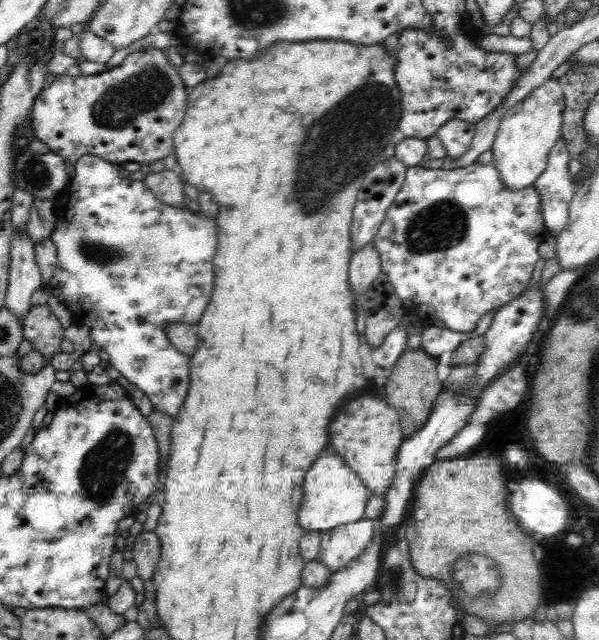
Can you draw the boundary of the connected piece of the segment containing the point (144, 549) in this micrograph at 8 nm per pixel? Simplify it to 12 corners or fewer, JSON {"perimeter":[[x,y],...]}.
{"perimeter":[[143,530],[134,543],[137,577],[152,579],[161,555],[155,532]]}

